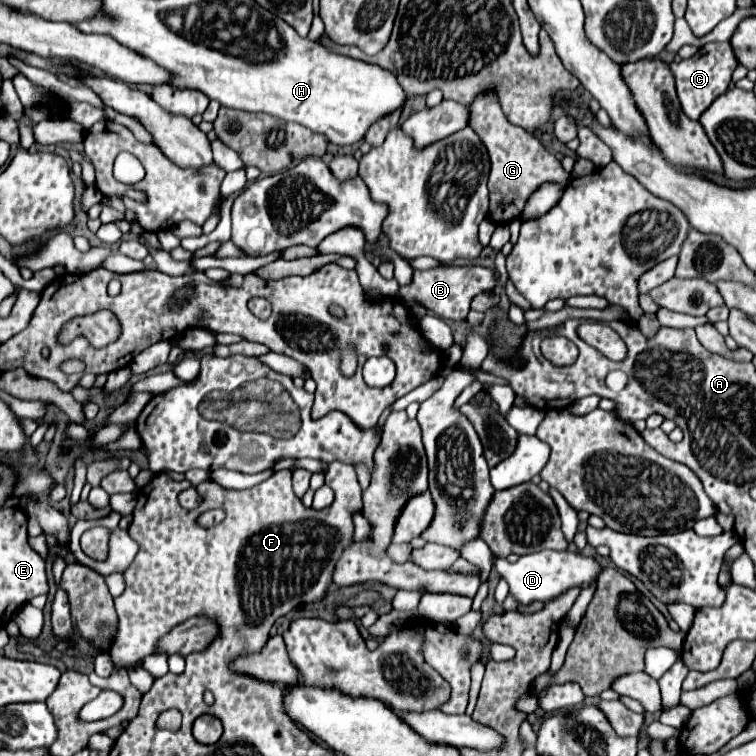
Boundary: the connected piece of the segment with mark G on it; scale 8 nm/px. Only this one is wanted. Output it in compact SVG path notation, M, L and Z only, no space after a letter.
M486 89L478 93L478 97L470 103L468 111L470 111L468 125L480 135L480 141L486 145L486 151L490 155L492 169L490 169L488 189L490 189L490 219L492 221L506 223L514 217L520 217L530 193L534 193L546 181L552 181L558 185L570 183L572 175L564 171L562 163L554 155L550 155L534 135L506 121L498 105L498 95L494 89Z

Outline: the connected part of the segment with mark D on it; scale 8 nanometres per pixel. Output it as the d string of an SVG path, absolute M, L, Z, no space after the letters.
M544 549L530 555L522 555L516 563L508 563L506 559L494 557L493 567L506 579L506 583L510 585L510 595L520 605L530 605L534 601L542 601L542 603L552 601L574 587L586 589L592 583L596 583L600 573L604 571L604 567L594 557L588 557L580 551L568 551L568 549L566 551Z

